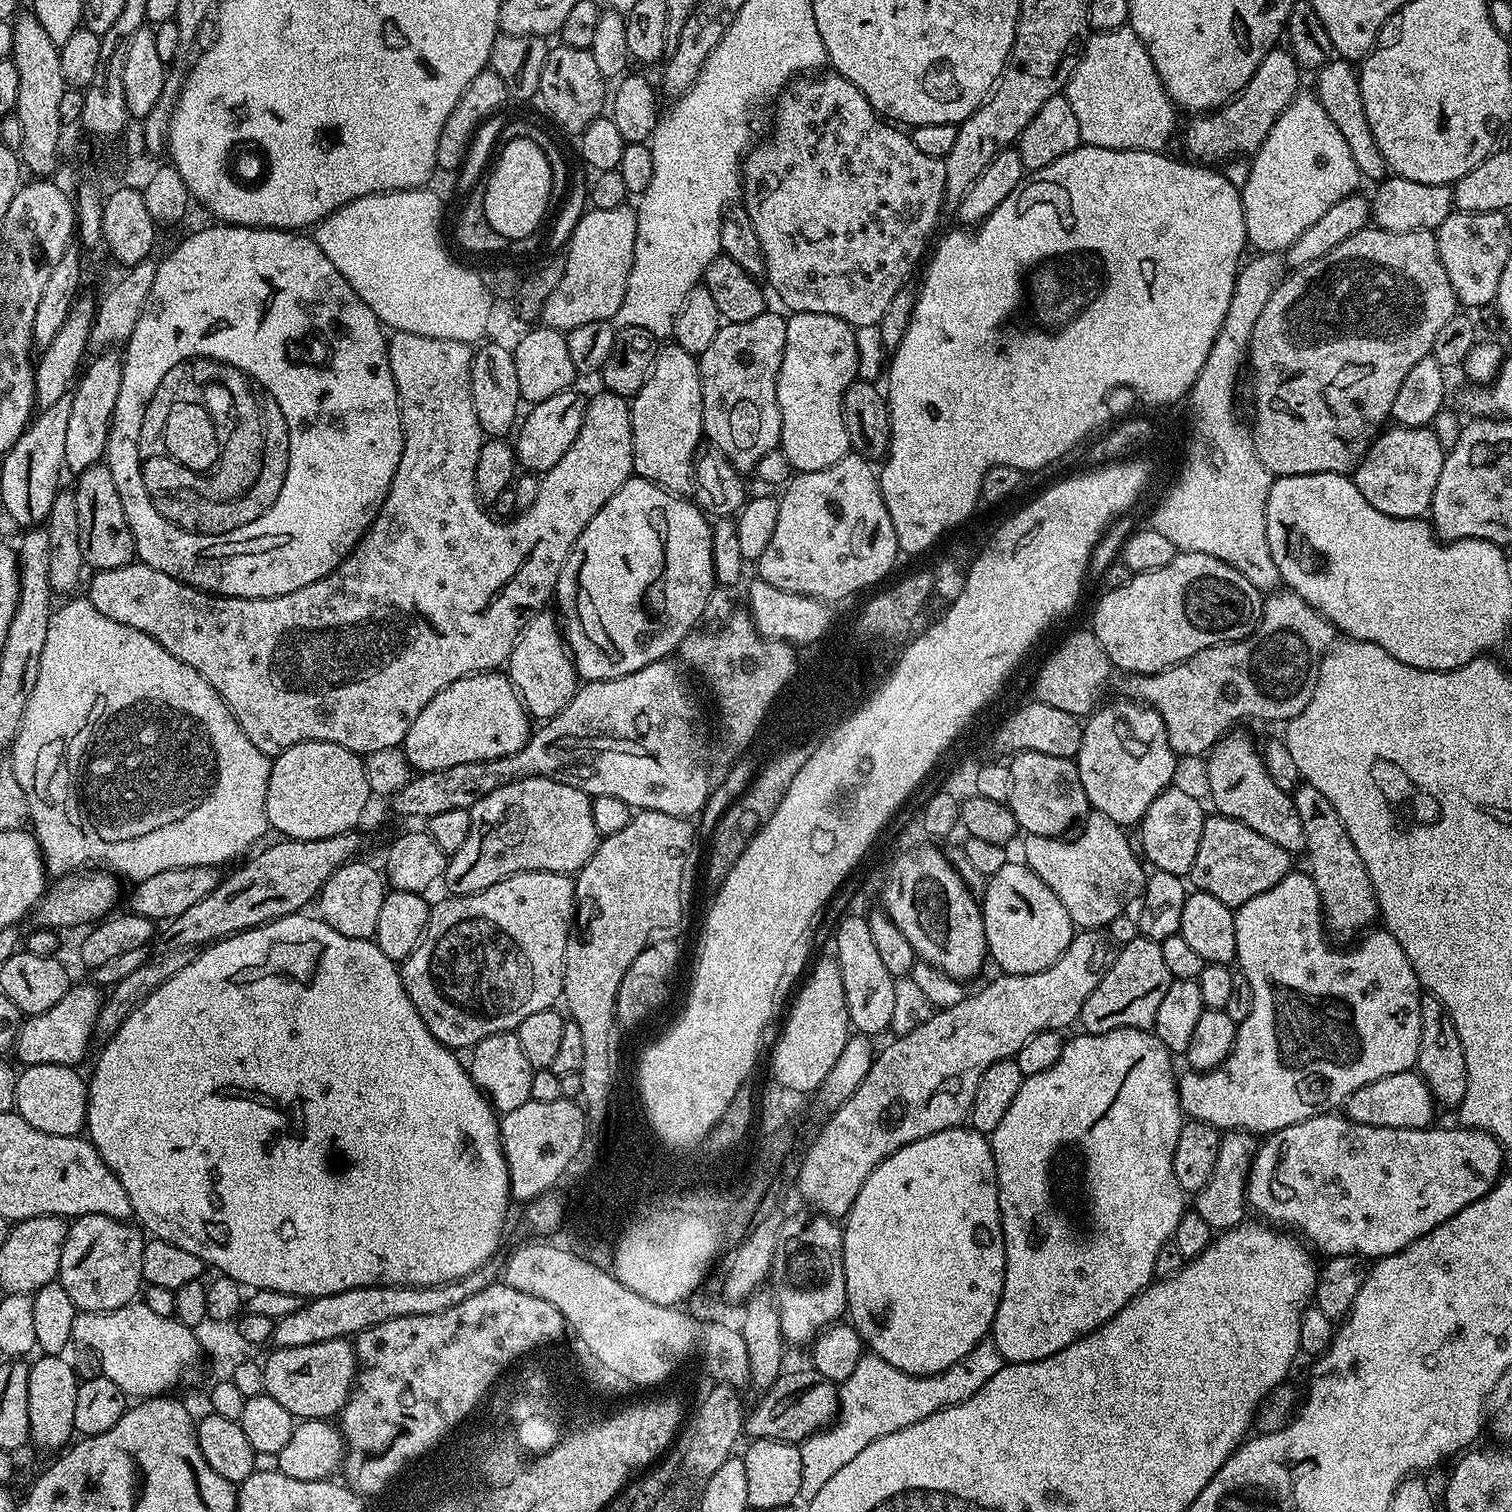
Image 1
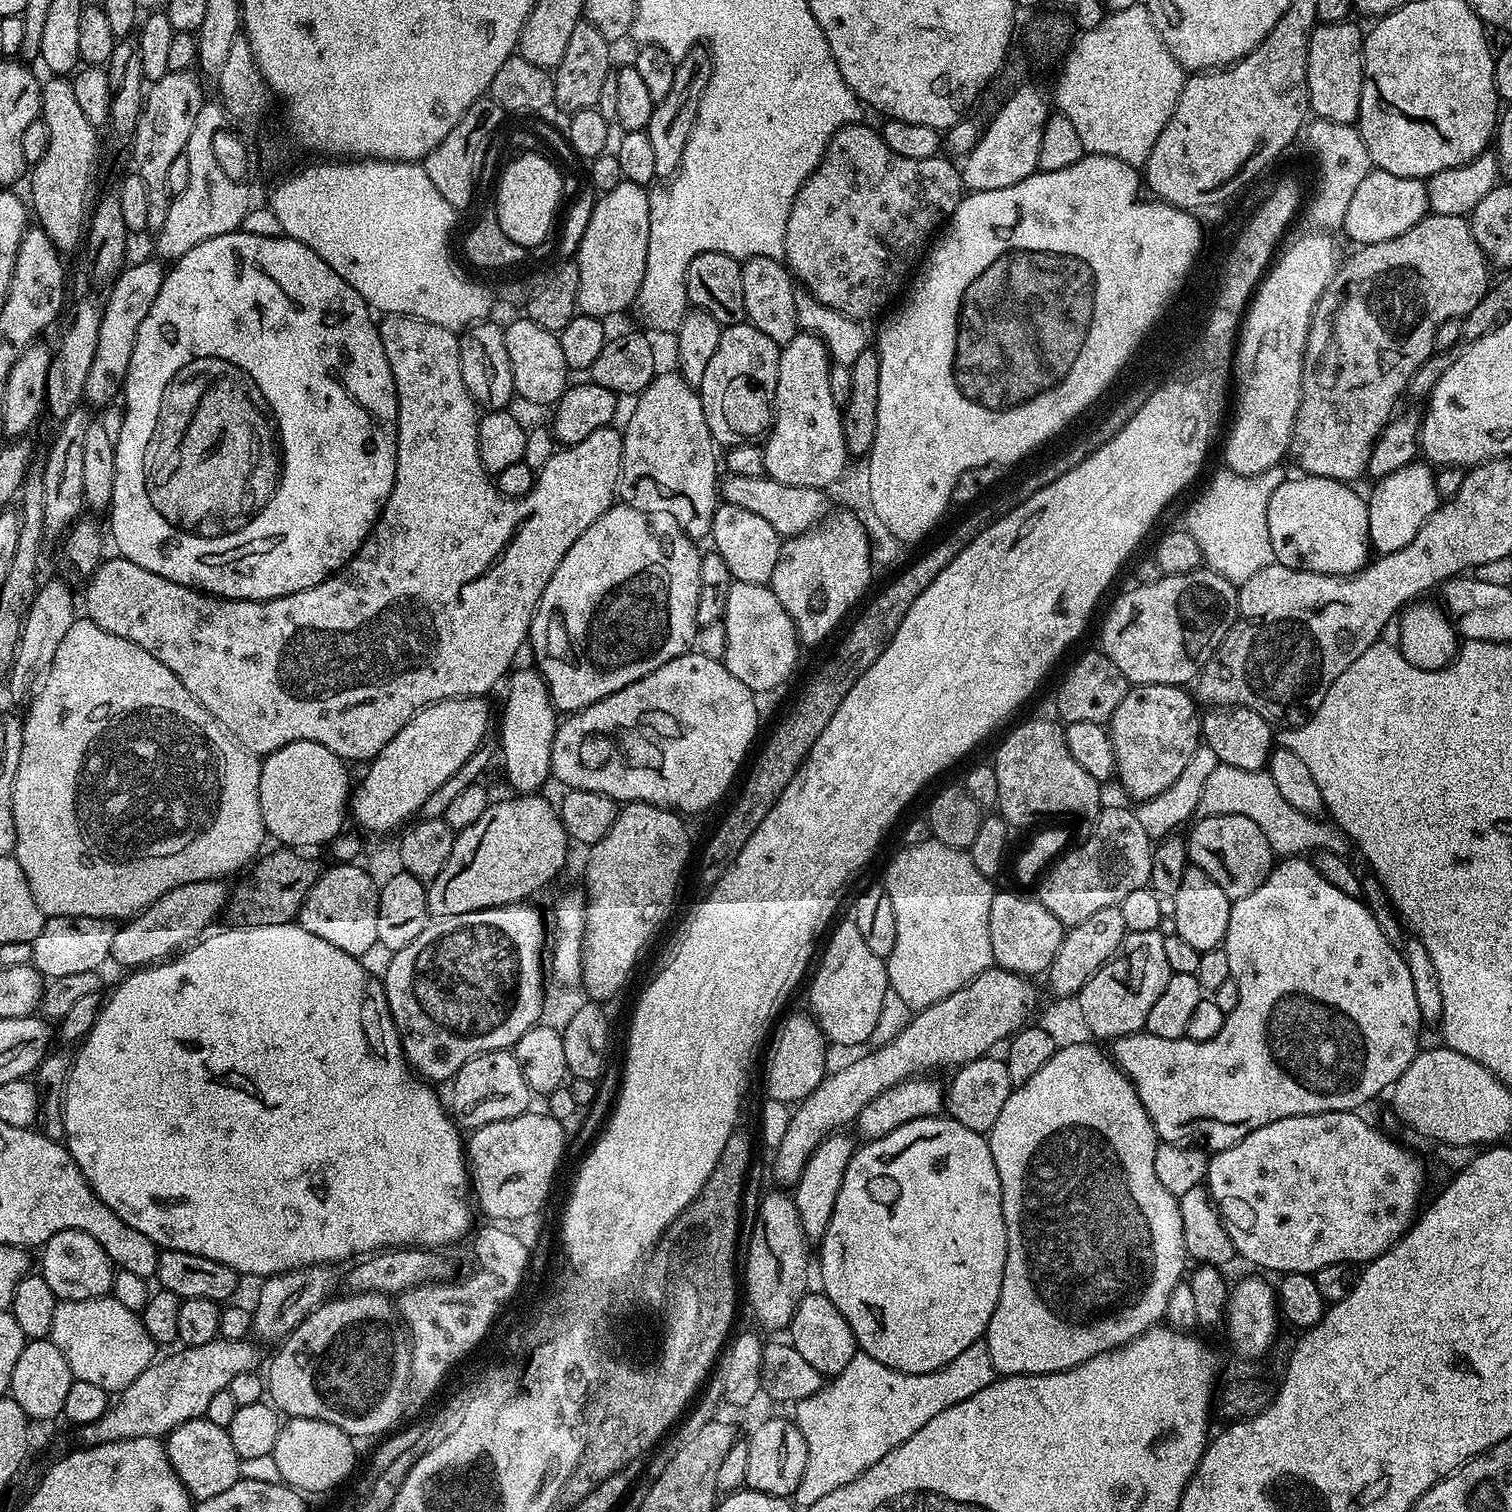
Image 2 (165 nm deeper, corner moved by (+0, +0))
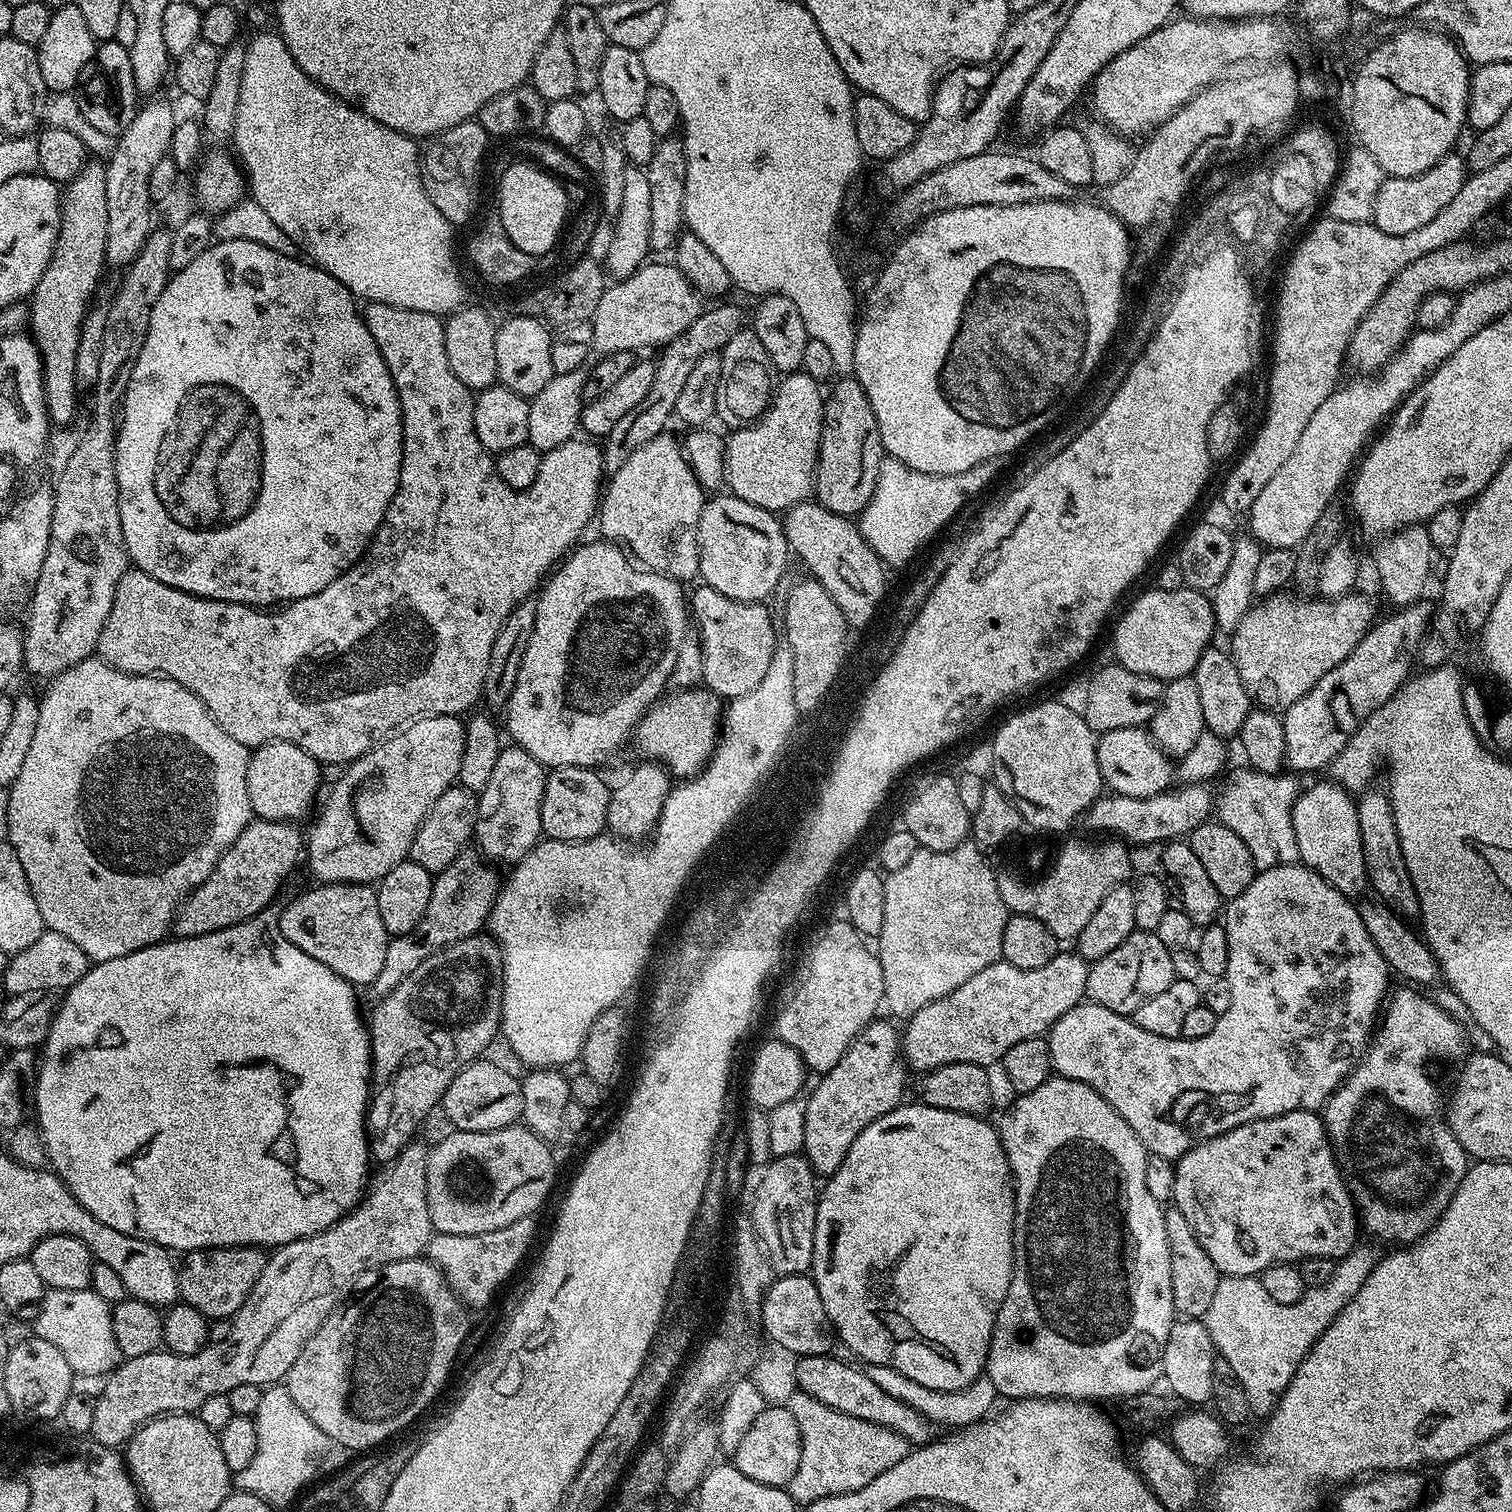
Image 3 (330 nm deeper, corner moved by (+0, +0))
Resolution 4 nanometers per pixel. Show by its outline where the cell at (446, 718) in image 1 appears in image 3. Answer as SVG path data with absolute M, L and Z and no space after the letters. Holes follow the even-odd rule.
M421 716L401 727L395 734L379 741L375 748L371 748L365 756L360 756L347 765L342 780L331 785L328 801L324 804L324 809L320 812L320 817L316 820L316 825L312 828L312 833L306 836L306 864L308 868L317 876L320 884L366 884L375 885L394 866L398 866L403 860L409 859L408 851L416 837L416 831L420 829L420 823L426 818L430 806L438 802L438 798L446 789L453 787L457 783L462 766L462 750L464 749L464 720L460 716Z

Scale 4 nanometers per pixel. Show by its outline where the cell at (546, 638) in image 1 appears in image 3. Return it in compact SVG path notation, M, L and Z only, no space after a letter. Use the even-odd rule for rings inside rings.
M515 746L501 747L498 762L494 766L494 770L490 770L490 782L486 782L484 789L478 793L476 802L474 844L477 844L485 852L483 855L489 861L501 860L502 863L508 864L507 866L515 865L529 850L540 843L542 839L540 815L542 814L545 775L545 765L538 763L530 754L526 754L526 750Z

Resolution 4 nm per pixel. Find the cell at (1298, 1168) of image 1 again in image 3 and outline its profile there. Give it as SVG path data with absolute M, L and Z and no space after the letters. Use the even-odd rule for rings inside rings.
M1315 1111L1287 1112L1274 1118L1251 1120L1234 1130L1223 1132L1221 1136L1203 1140L1195 1148L1189 1148L1179 1160L1175 1161L1175 1166L1174 1194L1171 1203L1184 1215L1186 1222L1190 1222L1190 1226L1196 1229L1196 1237L1202 1250L1206 1250L1206 1254L1210 1254L1210 1262L1214 1262L1216 1269L1223 1275L1259 1277L1261 1272L1265 1272L1267 1268L1275 1264L1296 1264L1301 1260L1309 1260L1311 1256L1336 1260L1357 1247L1358 1213L1356 1205L1352 1203L1347 1183L1336 1162L1332 1141L1328 1139L1328 1134L1324 1131L1323 1119Z

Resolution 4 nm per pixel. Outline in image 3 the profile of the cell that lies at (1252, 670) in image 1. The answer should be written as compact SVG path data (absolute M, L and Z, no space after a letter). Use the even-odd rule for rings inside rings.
M1288 590L1273 592L1253 603L1250 611L1230 634L1230 655L1234 666L1238 666L1238 678L1242 678L1242 686L1246 686L1248 697L1252 699L1253 705L1277 714L1283 714L1287 708L1294 706L1294 702L1298 702L1302 694L1309 692L1318 678L1330 674L1330 670L1334 670L1338 662L1347 658L1350 650L1354 650L1354 646L1362 642L1378 616L1368 596L1347 594L1336 599L1299 600L1290 593Z

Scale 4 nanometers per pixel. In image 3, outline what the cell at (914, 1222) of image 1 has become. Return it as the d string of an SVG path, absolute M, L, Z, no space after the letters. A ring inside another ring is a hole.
M919 1102L901 1103L899 1108L870 1122L854 1146L846 1154L842 1166L833 1176L827 1177L816 1205L816 1229L814 1230L814 1254L810 1275L818 1286L822 1306L833 1333L856 1356L864 1359L865 1365L877 1364L898 1370L910 1382L926 1386L930 1390L962 1390L970 1386L985 1371L988 1351L994 1334L994 1322L998 1310L1010 1290L1014 1270L1014 1214L1016 1213L1016 1185L1012 1182L1012 1167L1006 1158L1006 1150L1000 1141L999 1131L987 1124L987 1119L958 1114L950 1110L931 1108Z

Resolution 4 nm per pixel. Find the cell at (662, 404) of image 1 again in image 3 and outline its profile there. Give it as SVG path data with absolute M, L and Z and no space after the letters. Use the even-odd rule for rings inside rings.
M668 435L650 438L646 446L638 446L638 450L634 450L634 454L630 454L630 458L626 458L626 462L611 473L598 505L598 524L600 520L600 532L604 535L601 537L605 541L623 542L627 551L649 572L681 582L695 581L700 575L698 522L702 518L706 489L700 485L694 470L688 465L681 441Z

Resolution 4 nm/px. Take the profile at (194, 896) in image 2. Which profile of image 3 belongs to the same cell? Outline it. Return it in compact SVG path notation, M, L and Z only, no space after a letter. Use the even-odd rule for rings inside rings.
M253 819L242 834L222 854L216 869L188 893L181 903L174 921L177 937L201 936L214 930L226 930L226 926L253 920L265 911L284 884L284 879L302 860L302 832L295 823L287 820Z

